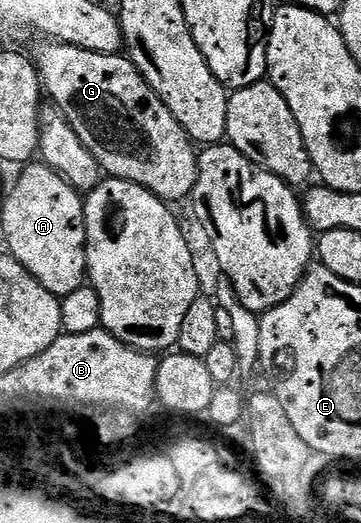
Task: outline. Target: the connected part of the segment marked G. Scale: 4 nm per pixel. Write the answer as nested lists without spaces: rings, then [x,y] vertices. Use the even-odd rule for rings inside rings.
[[[46,43],[46,70],[42,74],[42,88],[52,95],[60,108],[72,115],[72,128],[80,135],[79,143],[89,148],[91,159],[100,165],[109,177],[129,180],[150,190],[161,200],[187,201],[198,182],[200,157],[197,145],[188,137],[188,131],[170,114],[162,98],[137,70],[127,55],[98,54],[94,50],[82,50],[73,44]]]

